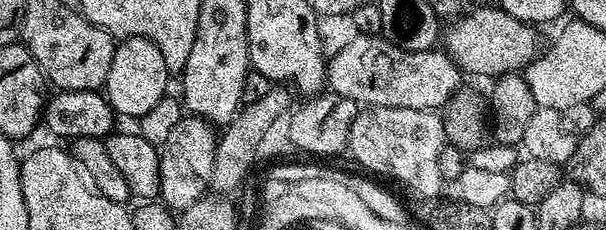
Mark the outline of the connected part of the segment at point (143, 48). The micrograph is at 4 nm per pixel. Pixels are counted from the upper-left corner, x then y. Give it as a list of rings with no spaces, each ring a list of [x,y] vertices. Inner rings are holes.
[[[126,37],[116,42],[111,59],[111,71],[103,86],[105,100],[113,108],[114,114],[140,119],[170,92],[169,77],[171,71],[163,63],[163,51],[146,37]]]

